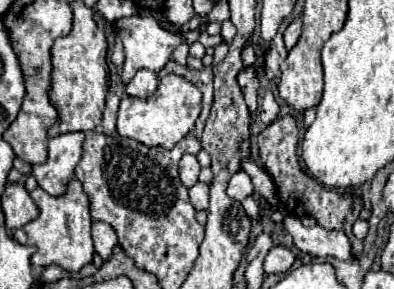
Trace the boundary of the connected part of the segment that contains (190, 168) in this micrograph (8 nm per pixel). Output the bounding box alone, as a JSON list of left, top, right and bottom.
[180,155,200,189]

